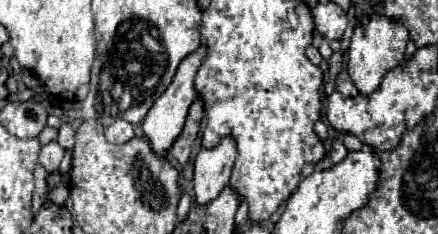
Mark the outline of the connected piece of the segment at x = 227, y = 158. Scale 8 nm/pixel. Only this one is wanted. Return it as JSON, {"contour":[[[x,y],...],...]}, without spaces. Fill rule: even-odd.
{"contour":[[[231,136],[221,138],[215,148],[203,148],[195,158],[195,200],[197,204],[209,204],[229,184],[231,170],[237,158],[237,146]]]}

